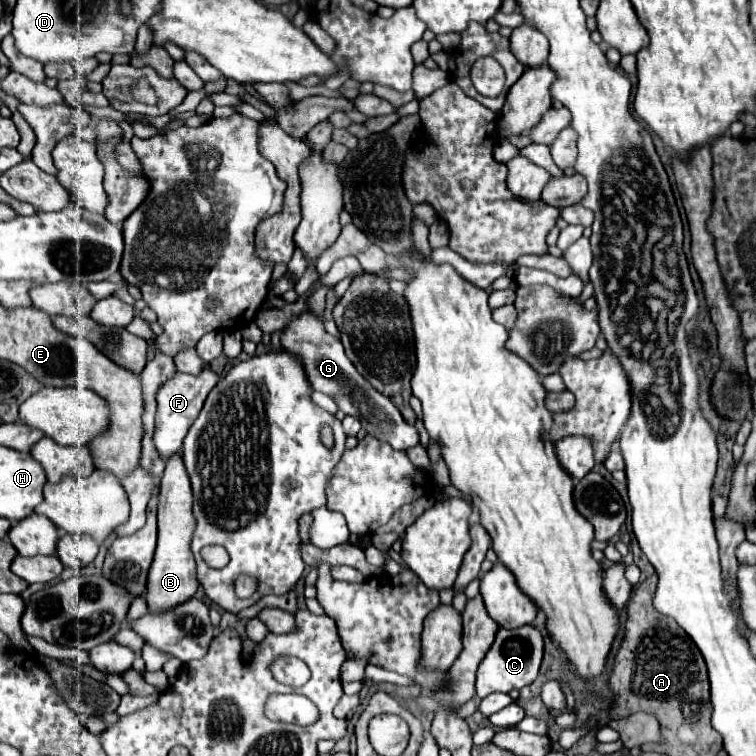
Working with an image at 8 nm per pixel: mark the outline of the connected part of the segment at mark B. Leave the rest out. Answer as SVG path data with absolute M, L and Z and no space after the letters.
M181 453L171 457L165 463L165 471L159 485L159 541L155 549L155 559L149 569L147 579L147 605L151 613L159 613L163 609L171 609L177 603L187 601L197 591L197 573L195 573L195 559L191 553L191 537L195 529L193 509L193 493L189 485L189 475L185 473L185 465L181 461Z

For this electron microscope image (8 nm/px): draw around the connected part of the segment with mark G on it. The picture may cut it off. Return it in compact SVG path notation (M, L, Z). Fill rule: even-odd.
M305 311L293 317L281 331L281 345L283 349L287 349L289 353L297 355L303 361L307 379L313 385L313 389L331 395L333 401L337 401L339 409L345 411L345 415L353 415L361 419L367 433L375 435L383 443L389 443L393 449L401 449L401 451L419 445L417 429L413 425L407 425L399 409L385 395L375 391L369 385L369 381L361 377L361 373L355 369L355 365L345 355L341 341L325 331L323 321L315 313Z

